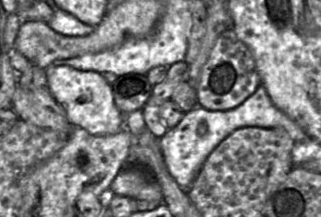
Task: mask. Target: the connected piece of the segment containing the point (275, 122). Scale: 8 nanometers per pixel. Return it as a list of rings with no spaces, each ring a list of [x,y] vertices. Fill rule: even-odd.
[[[260,84],[249,98],[233,109],[210,111],[196,106],[185,113],[175,127],[168,129],[159,142],[170,174],[182,189],[188,189],[209,155],[233,131],[243,127],[289,130],[287,126],[292,126],[292,123],[305,132],[295,121],[273,104],[265,87]]]

